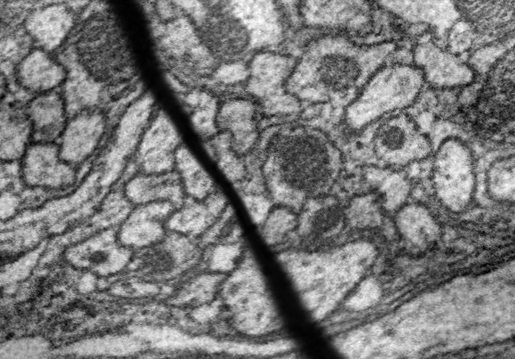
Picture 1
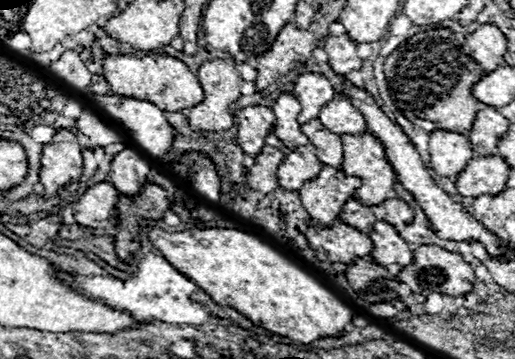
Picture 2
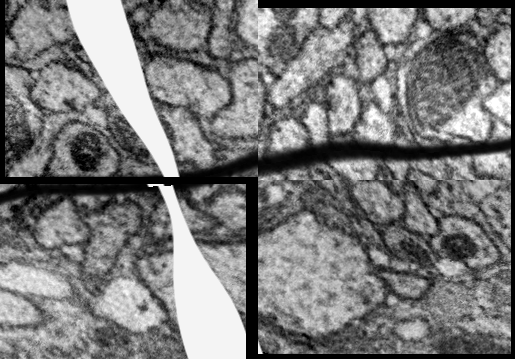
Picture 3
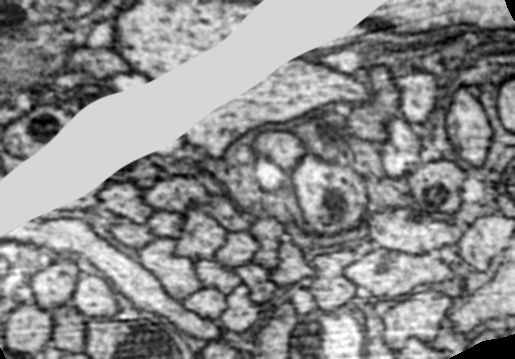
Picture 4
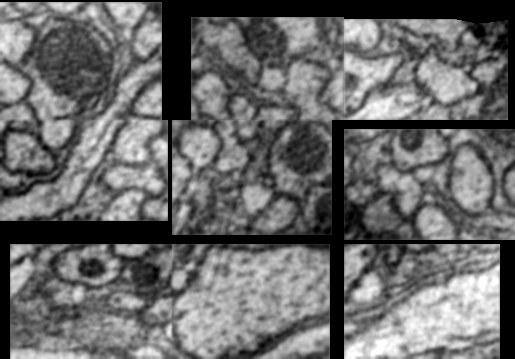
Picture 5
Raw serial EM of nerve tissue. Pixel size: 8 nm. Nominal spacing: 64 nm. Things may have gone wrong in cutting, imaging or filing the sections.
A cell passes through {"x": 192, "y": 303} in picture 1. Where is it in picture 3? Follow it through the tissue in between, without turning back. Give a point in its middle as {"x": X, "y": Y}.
{"x": 407, "y": 286}

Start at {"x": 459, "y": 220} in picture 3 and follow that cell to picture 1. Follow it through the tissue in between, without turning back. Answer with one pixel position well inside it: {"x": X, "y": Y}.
{"x": 102, "y": 255}

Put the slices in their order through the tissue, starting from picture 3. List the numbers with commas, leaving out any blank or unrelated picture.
3, 2, 4, 5, 1

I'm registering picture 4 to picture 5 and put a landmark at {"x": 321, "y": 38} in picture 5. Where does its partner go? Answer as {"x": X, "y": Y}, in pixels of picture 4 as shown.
{"x": 359, "y": 320}

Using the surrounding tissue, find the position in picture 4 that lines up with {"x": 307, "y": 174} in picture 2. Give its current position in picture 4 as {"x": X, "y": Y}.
{"x": 222, "y": 248}

